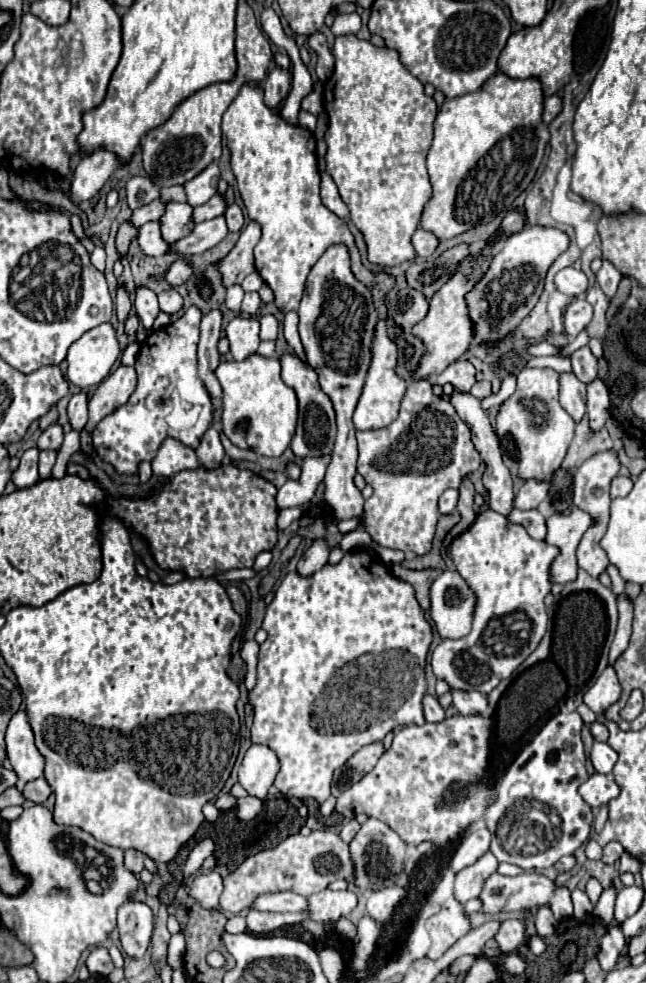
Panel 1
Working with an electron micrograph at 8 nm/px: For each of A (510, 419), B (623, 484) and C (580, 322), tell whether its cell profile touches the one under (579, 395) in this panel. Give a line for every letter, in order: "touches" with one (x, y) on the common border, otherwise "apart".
A: touches (561, 403)
B: apart
C: apart

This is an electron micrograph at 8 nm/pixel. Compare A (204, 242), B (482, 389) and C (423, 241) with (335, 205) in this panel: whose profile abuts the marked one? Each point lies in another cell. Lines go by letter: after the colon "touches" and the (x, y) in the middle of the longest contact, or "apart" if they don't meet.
A: apart
B: apart
C: apart

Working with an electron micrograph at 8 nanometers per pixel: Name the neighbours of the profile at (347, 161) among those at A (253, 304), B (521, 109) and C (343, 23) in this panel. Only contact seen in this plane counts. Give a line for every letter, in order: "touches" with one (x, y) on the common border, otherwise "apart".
A: apart
B: touches (426, 168)
C: touches (345, 34)

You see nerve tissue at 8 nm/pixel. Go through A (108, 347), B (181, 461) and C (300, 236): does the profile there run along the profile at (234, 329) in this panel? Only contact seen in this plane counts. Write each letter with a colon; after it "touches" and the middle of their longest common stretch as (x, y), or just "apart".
A: apart
B: apart
C: apart

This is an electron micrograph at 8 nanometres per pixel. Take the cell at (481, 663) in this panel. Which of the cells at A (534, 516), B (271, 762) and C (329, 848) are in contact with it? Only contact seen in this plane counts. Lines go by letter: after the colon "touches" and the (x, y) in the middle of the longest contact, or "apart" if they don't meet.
A: touches (525, 529)
B: apart
C: apart

